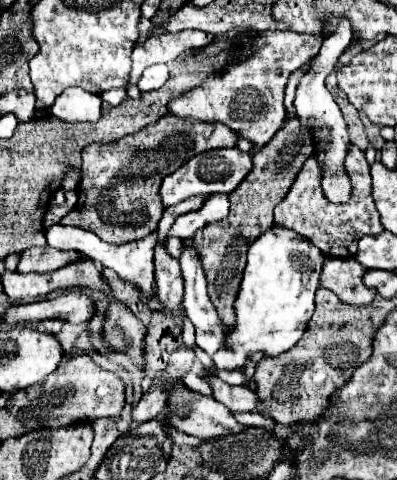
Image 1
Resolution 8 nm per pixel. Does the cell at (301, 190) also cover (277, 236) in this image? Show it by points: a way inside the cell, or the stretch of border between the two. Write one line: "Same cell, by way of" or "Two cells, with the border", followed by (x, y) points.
Two cells, with the border (275, 224), (294, 230), (298, 235), (308, 239), (310, 243), (313, 243), (323, 253), (324, 257)

